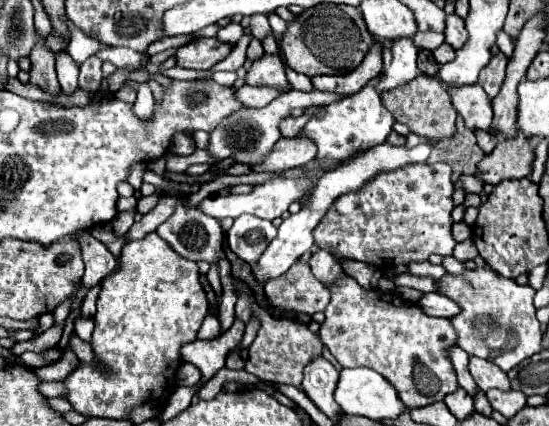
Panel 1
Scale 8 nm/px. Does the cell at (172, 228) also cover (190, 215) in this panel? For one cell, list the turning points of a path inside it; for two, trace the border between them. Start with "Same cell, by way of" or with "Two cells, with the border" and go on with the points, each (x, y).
Same cell, by way of (180, 220)

